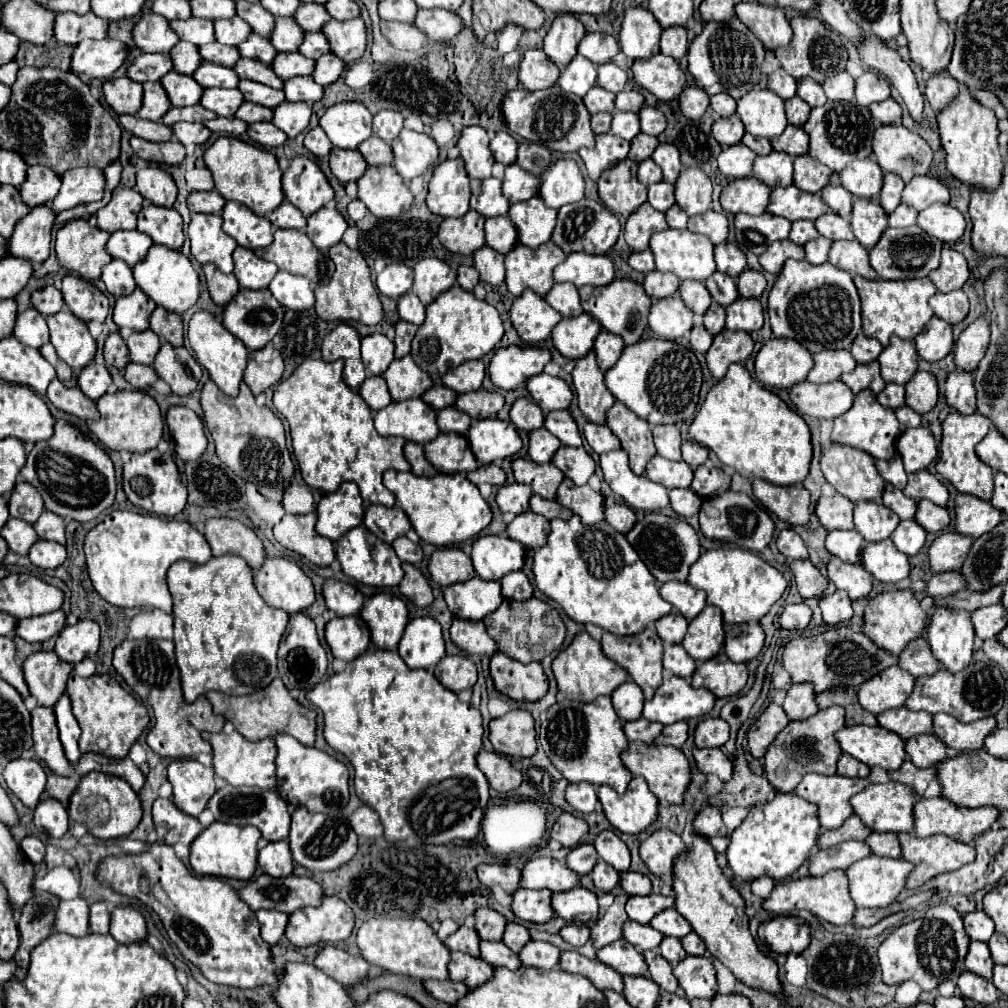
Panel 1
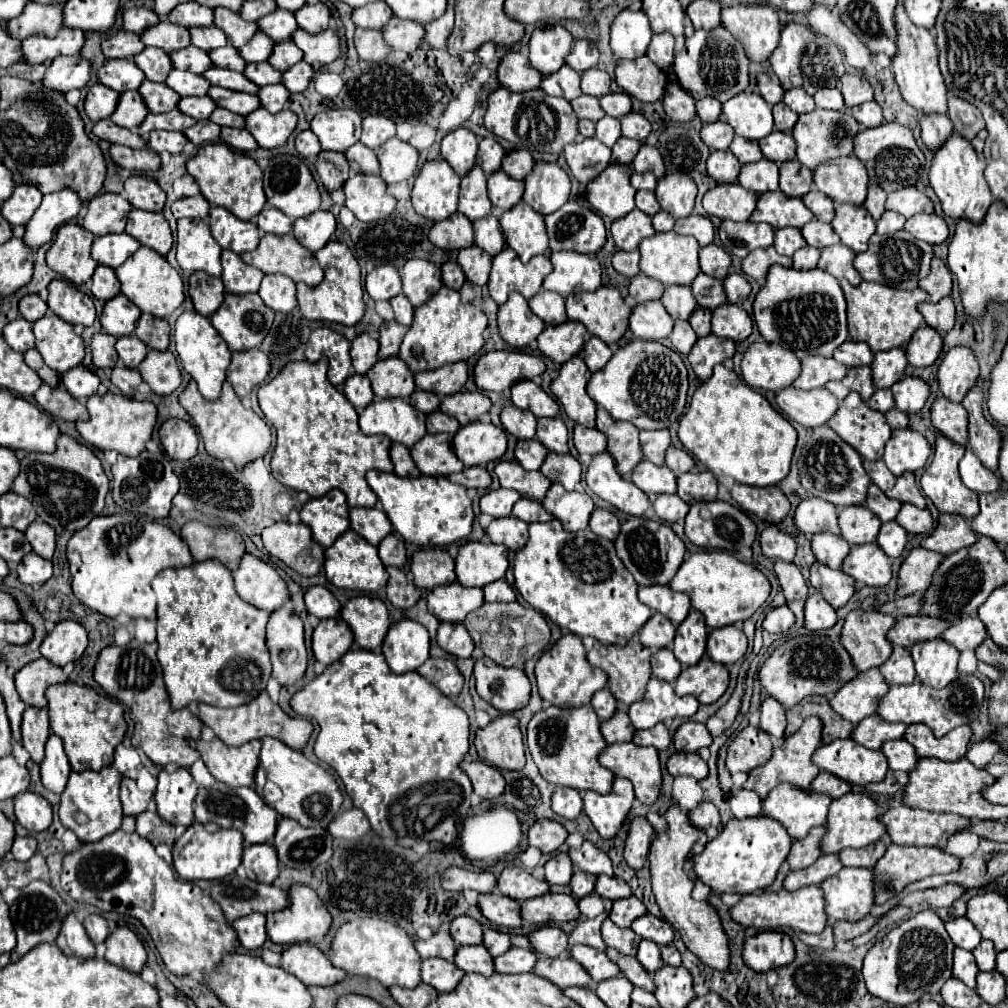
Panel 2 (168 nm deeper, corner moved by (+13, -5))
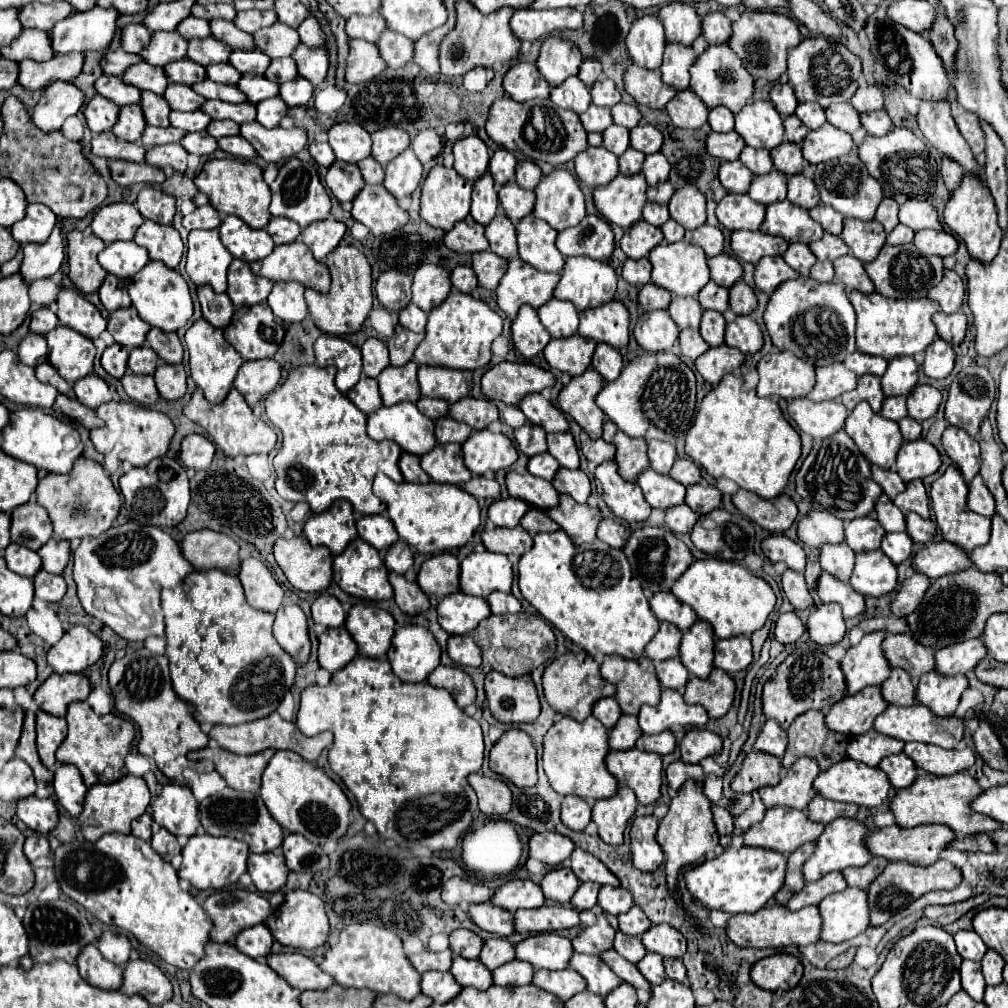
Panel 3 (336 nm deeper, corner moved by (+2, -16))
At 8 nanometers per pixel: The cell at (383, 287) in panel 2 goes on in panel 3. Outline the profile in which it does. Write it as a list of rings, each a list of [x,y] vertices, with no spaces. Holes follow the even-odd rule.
[[[382,272],[376,280],[376,296],[390,312],[400,312],[412,300],[412,280],[402,272]]]

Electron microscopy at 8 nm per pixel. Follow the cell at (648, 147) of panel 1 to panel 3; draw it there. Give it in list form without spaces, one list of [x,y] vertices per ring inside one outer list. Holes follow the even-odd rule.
[[[628,148],[620,158],[618,158],[618,164],[620,164],[620,174],[626,174],[626,176],[632,176],[632,174],[638,174],[642,170],[642,162],[644,162],[644,154],[634,150],[634,148]]]

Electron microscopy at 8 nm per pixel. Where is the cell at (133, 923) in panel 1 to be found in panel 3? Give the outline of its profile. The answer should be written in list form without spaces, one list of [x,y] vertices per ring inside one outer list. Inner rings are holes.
[[[138,958],[128,960],[124,966],[124,982],[120,988],[124,994],[140,994],[150,1006],[160,1006],[162,1002],[172,998],[172,984],[164,976],[164,972],[154,966],[150,960]]]

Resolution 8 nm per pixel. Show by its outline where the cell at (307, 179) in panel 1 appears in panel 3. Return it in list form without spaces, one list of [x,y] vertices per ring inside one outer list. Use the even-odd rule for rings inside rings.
[[[290,158],[278,172],[276,180],[270,184],[272,190],[272,204],[270,214],[272,216],[284,216],[288,220],[294,220],[300,224],[300,228],[306,228],[312,222],[328,218],[330,212],[330,196],[322,182],[318,180],[318,172],[310,162],[302,162],[298,158]]]

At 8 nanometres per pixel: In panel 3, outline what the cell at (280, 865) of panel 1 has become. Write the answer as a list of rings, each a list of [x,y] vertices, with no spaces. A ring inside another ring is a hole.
[[[266,852],[248,856],[248,874],[260,892],[278,892],[284,888],[290,870],[282,852]]]

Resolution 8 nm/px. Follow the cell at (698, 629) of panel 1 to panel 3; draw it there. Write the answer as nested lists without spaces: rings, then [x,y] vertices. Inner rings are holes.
[[[698,620],[682,636],[682,664],[686,670],[696,676],[708,676],[714,668],[714,630],[708,622]]]

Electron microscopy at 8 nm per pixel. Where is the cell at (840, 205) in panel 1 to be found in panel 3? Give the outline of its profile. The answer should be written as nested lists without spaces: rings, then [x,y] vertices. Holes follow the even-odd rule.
[[[816,206],[810,210],[810,216],[824,228],[824,232],[828,234],[842,234],[842,224],[844,224],[844,216],[840,212],[836,212],[830,206]]]

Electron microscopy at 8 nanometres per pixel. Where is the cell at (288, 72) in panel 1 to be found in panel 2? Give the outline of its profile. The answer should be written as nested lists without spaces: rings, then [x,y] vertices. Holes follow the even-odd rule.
[[[263,61],[263,63],[247,63],[243,75],[249,81],[253,81],[255,85],[259,85],[259,87],[279,83],[279,77],[281,77],[281,73],[275,73],[275,69],[271,69],[271,65],[267,65],[267,61]]]

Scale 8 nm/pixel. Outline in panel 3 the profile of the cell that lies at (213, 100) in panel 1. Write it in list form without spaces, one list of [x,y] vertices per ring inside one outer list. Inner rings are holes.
[[[170,112],[170,126],[182,128],[186,132],[206,130],[210,124],[210,116],[206,112]]]

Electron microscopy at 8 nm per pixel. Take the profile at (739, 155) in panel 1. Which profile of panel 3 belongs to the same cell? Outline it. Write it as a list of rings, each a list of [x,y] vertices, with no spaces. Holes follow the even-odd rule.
[[[734,160],[734,162],[722,162],[720,164],[718,178],[720,178],[722,186],[728,192],[746,194],[748,192],[748,186],[750,186],[750,182],[754,178],[754,174],[740,160]]]

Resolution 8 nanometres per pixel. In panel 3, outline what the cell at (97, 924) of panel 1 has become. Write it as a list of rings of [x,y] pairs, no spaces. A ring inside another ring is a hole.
[[[102,932],[98,936],[98,950],[102,952],[102,956],[114,964],[126,964],[130,958],[130,940],[124,934],[116,934],[116,932]]]

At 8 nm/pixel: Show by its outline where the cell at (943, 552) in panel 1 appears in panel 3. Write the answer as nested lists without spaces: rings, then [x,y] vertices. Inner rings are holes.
[[[912,572],[912,576],[908,576],[900,590],[898,596],[894,598],[890,610],[898,616],[898,618],[906,618],[910,612],[914,612],[918,608],[918,604],[922,602],[922,596],[926,594],[926,588],[930,588],[932,580],[928,576],[922,576],[922,572]]]

